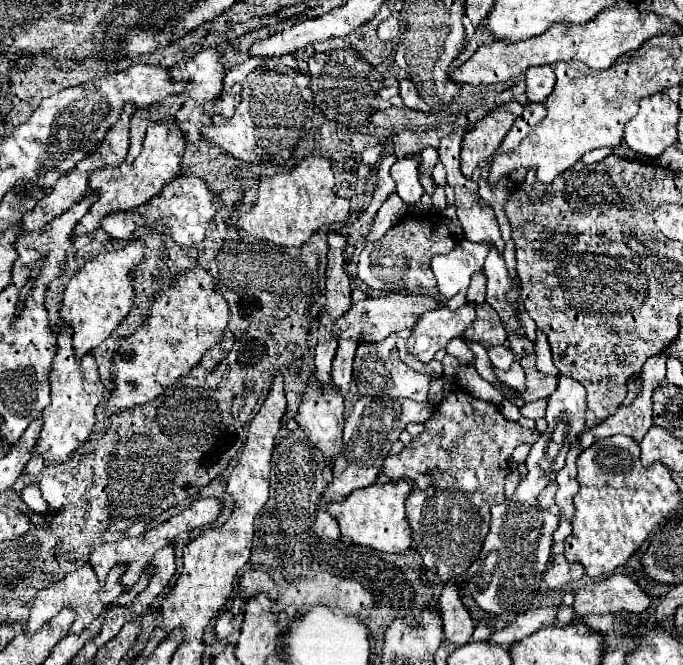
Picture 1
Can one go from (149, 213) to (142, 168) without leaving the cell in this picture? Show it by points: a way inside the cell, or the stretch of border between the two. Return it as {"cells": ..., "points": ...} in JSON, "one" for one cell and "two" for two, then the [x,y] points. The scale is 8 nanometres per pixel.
{"cells":"two","points":[[121,212],[133,211],[133,209],[149,203],[150,200],[161,195],[165,191],[165,187],[172,182]]}

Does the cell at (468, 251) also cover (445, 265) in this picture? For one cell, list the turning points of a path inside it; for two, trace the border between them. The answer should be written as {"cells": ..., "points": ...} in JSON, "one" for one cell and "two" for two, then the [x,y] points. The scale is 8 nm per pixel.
{"cells":"one","points":[[455,255]]}

